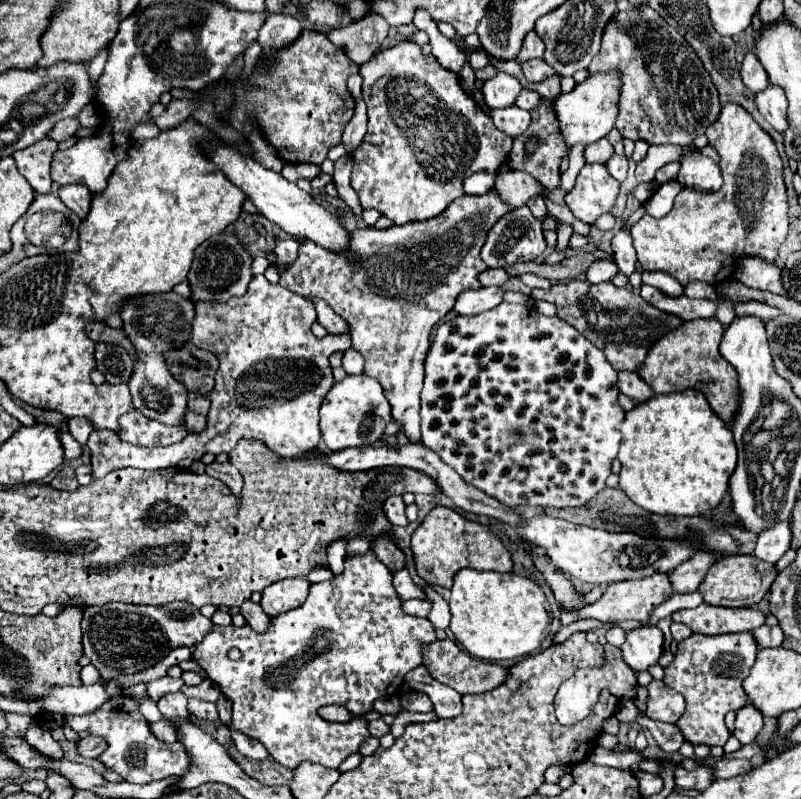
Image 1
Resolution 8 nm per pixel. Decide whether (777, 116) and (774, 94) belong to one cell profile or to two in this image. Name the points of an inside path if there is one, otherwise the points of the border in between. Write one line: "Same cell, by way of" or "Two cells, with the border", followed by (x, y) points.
Same cell, by way of (773, 105)

